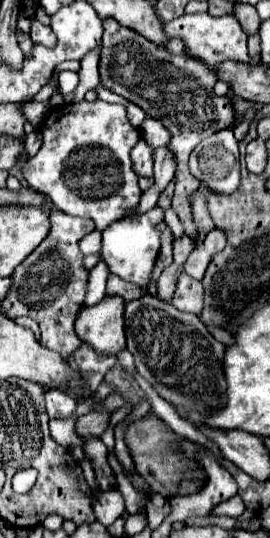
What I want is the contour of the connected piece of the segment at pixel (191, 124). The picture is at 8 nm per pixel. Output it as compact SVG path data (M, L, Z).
M115 19L103 21L105 33L103 33L103 47L101 47L101 59L99 59L99 73L101 73L101 85L127 101L139 105L149 117L159 119L167 131L171 133L171 141L167 147L171 149L175 157L175 195L173 195L173 209L181 217L181 223L185 227L185 235L197 241L199 231L191 217L191 203L189 195L199 189L199 179L195 179L191 173L187 173L187 159L195 145L213 135L215 131L231 129L235 125L235 111L233 111L233 99L229 95L215 95L213 87L217 83L217 73L205 65L201 59L179 53L173 55L165 47L159 47L139 33L119 25Z

